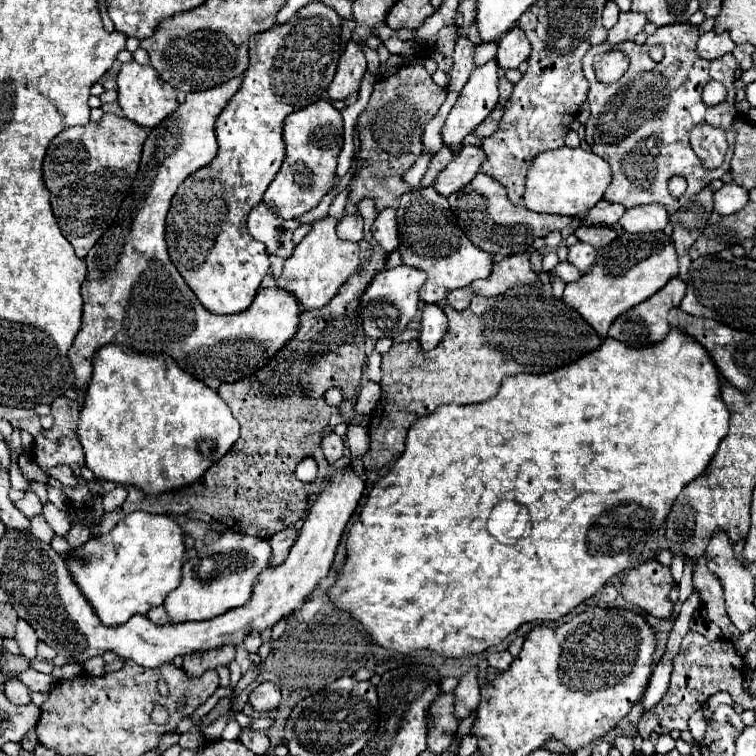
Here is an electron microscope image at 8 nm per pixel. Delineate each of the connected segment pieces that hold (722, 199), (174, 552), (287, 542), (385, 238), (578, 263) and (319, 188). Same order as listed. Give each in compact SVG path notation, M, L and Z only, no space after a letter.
M731 181L731 183L725 183L723 189L715 191L713 203L719 215L733 215L735 211L741 211L749 203L749 191L737 185L735 181Z
M135 511L125 517L125 521L117 523L115 529L107 535L97 535L87 541L81 549L77 549L77 557L65 559L75 583L81 587L87 601L93 605L95 613L105 625L121 625L129 621L133 615L145 615L151 607L163 605L165 597L179 587L181 583L181 567L185 555L183 529L169 515L155 515L147 511Z
M283 529L279 533L275 533L271 539L269 539L269 545L271 545L271 559L269 559L269 567L277 567L281 565L287 555L289 555L289 549L291 545L295 543L297 539L297 531L295 529Z
M383 209L383 213L377 215L373 223L373 237L375 241L387 251L395 251L399 247L399 233L397 233L397 219L395 209Z
M581 241L569 249L569 263L575 265L581 273L591 269L591 265L595 263L595 257L597 257L597 249Z
M317 101L301 111L291 113L285 119L285 149L287 157L263 195L267 203L281 219L297 219L309 209L317 207L323 195L333 187L337 173L337 157L343 147L343 119L341 113L329 101Z

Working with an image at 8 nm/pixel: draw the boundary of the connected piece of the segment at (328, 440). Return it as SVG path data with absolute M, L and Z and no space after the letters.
M333 431L325 435L321 447L323 447L323 455L325 455L325 459L327 459L329 463L335 463L335 461L341 459L343 453L345 453L345 443L343 443L343 439L341 439L339 435L335 435Z

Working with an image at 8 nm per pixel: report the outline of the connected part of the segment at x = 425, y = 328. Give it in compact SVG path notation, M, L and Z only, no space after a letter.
M425 305L423 321L421 321L421 337L419 337L423 351L429 351L439 345L447 329L445 325L447 325L445 313L437 305Z

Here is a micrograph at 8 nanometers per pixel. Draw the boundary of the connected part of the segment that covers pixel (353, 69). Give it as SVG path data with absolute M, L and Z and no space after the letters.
M349 41L347 49L343 51L343 55L339 59L335 79L329 87L329 97L331 99L345 99L351 93L357 93L365 69L367 69L367 61L365 61L361 45L355 41Z

